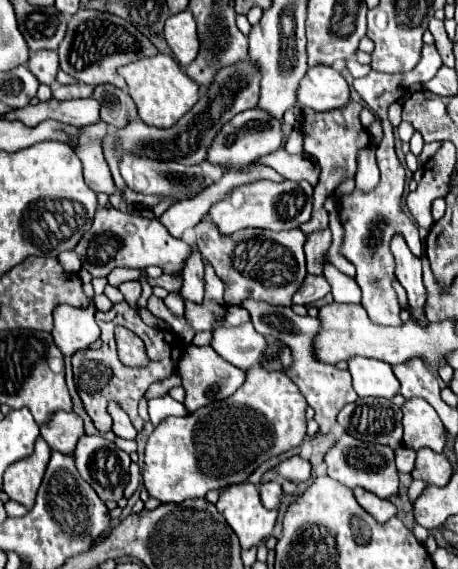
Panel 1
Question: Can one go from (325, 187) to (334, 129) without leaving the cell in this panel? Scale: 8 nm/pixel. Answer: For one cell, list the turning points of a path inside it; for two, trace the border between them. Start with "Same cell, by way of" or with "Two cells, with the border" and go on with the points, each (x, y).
Same cell, by way of (337, 158)

